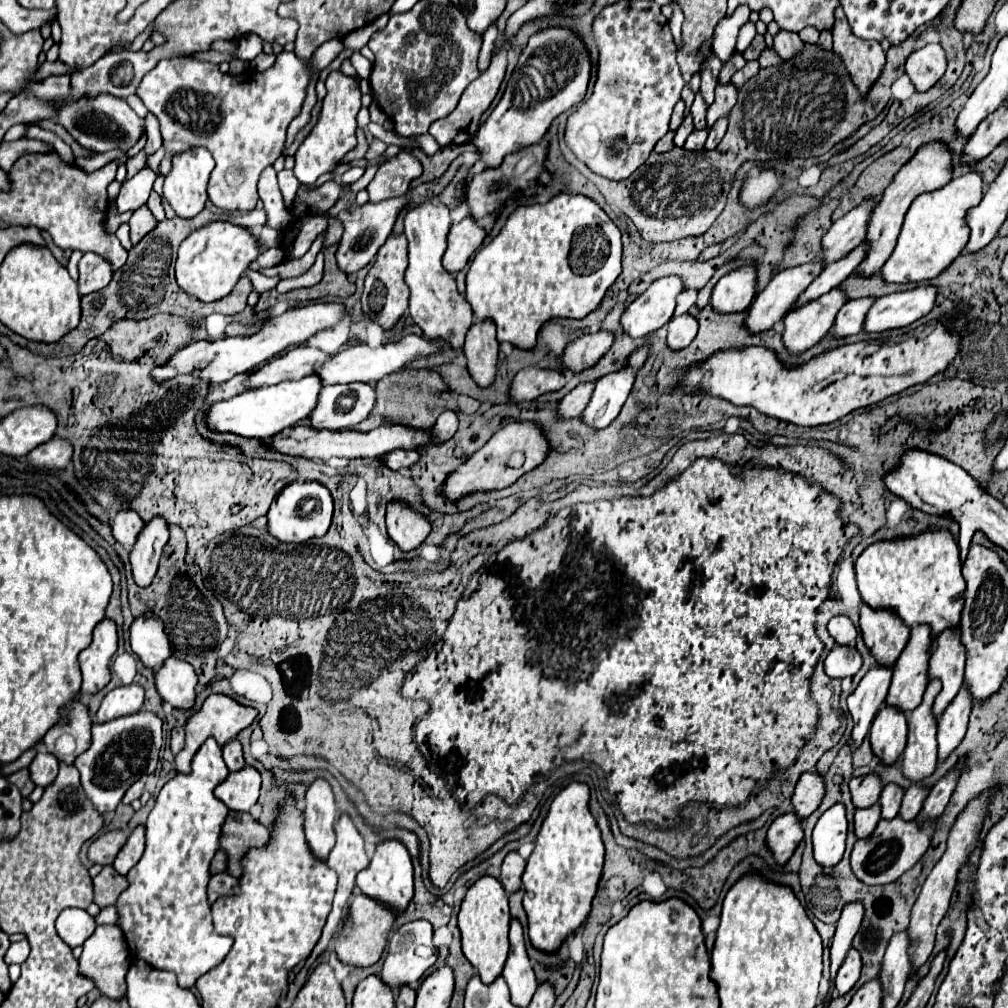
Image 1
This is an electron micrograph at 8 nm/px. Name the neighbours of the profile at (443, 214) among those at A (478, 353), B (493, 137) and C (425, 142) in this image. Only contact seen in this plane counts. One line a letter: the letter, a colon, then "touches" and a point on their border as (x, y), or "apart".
A: touches (466, 333)
B: apart
C: apart

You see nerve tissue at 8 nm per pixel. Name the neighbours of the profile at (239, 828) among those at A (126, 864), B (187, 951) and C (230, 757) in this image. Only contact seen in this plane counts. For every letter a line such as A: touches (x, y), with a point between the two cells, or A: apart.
A: apart
B: touches (220, 829)
C: apart

